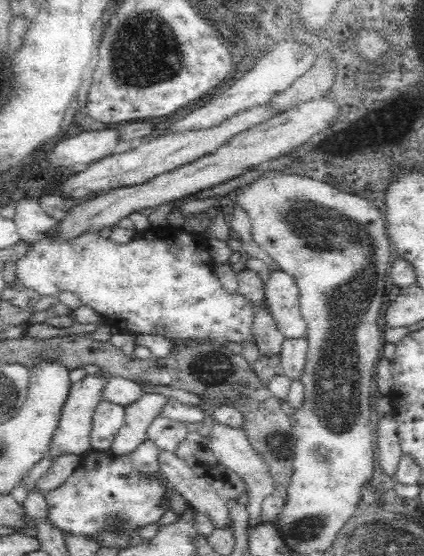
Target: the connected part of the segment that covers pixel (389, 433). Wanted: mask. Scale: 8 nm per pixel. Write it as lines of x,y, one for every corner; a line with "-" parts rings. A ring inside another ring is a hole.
394,414
376,415
377,423
377,461
382,471
394,477
395,470
402,458
398,425

